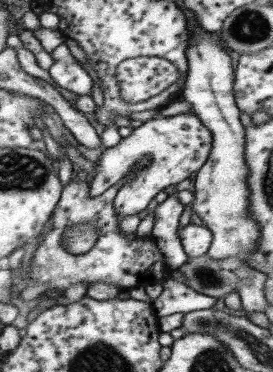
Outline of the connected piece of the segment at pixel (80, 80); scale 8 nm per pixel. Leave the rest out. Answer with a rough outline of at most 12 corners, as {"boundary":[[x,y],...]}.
{"boundary":[[64,43],[50,55],[49,81],[75,95],[89,95],[91,77]]}

